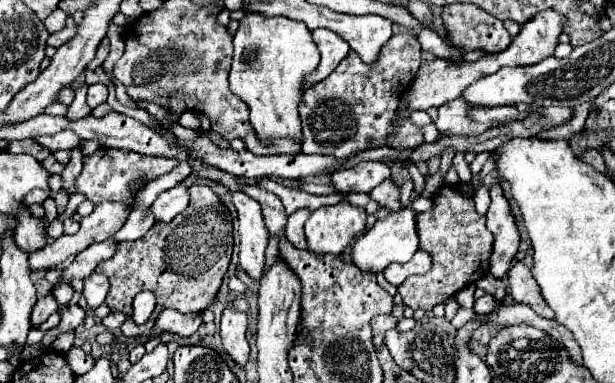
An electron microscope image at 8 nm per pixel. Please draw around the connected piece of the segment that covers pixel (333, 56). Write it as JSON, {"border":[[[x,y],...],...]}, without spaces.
{"border":[[[329,28],[313,30],[313,40],[321,52],[321,62],[317,66],[317,72],[313,72],[307,78],[307,84],[317,84],[323,78],[327,78],[333,72],[333,68],[339,64],[339,60],[343,60],[343,56],[347,56],[347,52],[351,50],[347,40],[335,36],[335,32],[329,32]]]}

